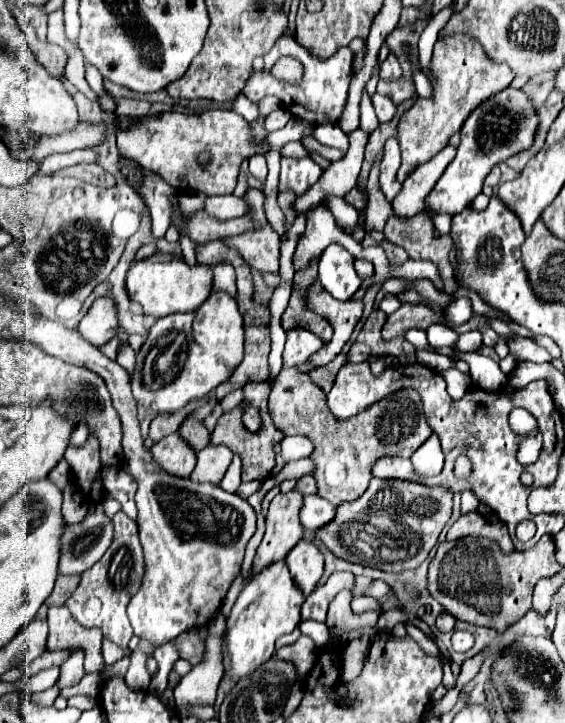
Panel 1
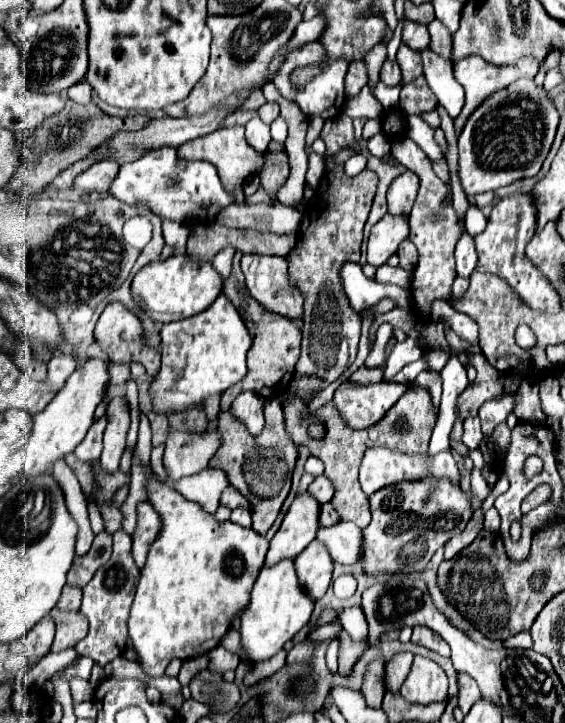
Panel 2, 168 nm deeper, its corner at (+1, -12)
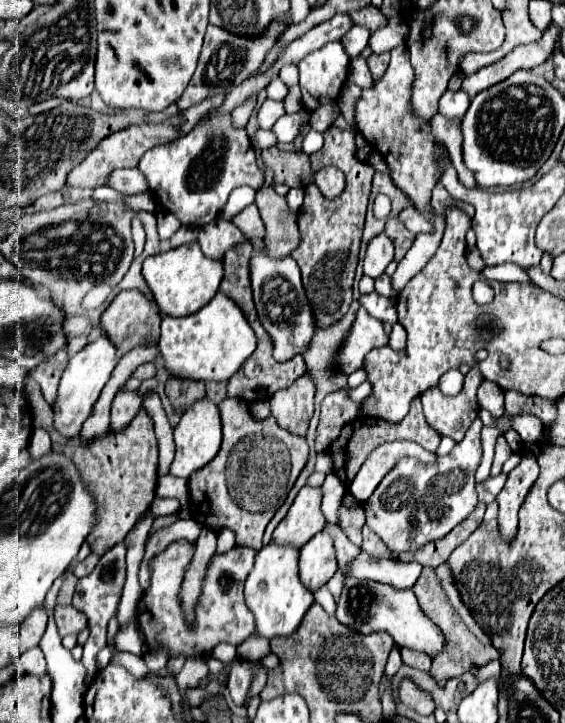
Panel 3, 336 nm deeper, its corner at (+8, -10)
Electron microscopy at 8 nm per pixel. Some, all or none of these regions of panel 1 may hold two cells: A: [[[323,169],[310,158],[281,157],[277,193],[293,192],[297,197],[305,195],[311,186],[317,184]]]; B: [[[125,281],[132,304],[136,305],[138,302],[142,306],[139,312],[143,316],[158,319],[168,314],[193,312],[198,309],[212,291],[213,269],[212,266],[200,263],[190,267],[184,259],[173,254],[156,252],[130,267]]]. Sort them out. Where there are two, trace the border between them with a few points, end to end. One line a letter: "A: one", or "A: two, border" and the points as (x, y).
A: one
B: one

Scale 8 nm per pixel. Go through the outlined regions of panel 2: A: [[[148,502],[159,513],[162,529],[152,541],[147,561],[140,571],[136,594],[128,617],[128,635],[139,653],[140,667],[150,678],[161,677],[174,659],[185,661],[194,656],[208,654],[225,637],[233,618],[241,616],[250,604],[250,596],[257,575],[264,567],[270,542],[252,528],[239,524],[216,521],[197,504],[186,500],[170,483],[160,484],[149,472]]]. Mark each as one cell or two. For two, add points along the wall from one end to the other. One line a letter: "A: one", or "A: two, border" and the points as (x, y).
A: one

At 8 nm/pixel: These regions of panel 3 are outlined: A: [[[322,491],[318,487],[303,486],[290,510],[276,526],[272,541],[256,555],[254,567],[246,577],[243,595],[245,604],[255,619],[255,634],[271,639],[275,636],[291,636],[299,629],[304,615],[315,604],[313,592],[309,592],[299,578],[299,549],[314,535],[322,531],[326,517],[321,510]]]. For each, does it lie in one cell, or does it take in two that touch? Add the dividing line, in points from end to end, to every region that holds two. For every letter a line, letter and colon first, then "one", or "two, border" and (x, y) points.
A: two, border (272, 541), (280, 545), (291, 545), (298, 549)

